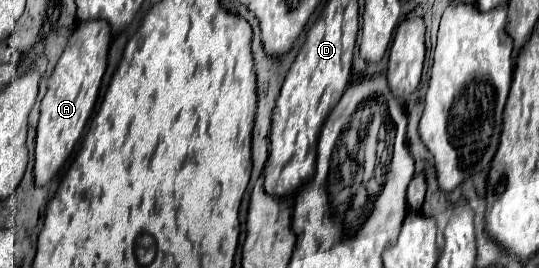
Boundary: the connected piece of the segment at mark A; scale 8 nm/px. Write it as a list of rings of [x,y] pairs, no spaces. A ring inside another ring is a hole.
[[[106,21],[80,23],[48,79],[48,91],[40,103],[40,121],[36,135],[34,181],[38,187],[46,185],[58,173],[58,169],[70,157],[78,139],[84,133],[108,63],[110,37],[106,35],[110,35],[110,27]]]

